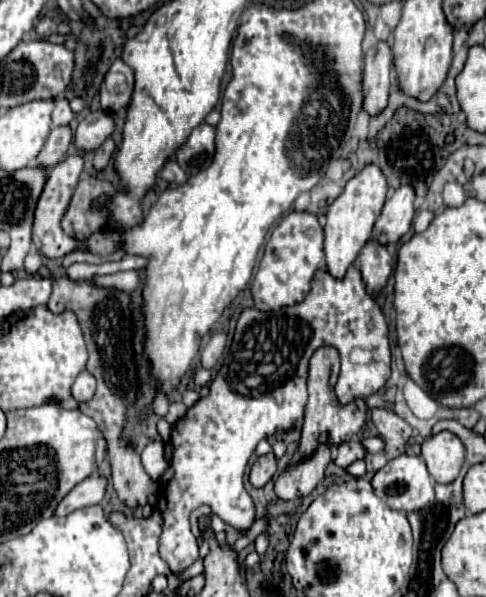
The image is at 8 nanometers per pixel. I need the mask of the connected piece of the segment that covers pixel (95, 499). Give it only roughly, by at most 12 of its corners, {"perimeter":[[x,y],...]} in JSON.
{"perimeter":[[97,474],[79,482],[57,506],[55,516],[99,504],[105,480]]}

